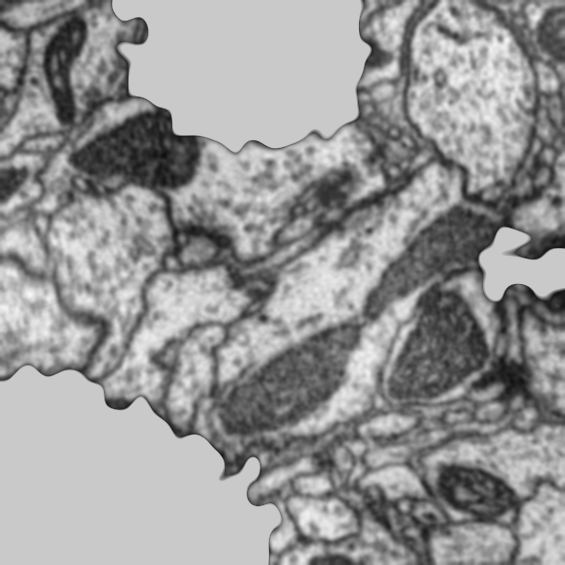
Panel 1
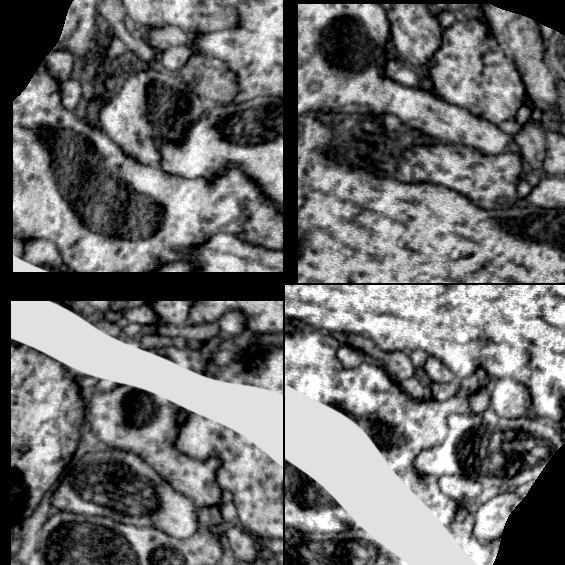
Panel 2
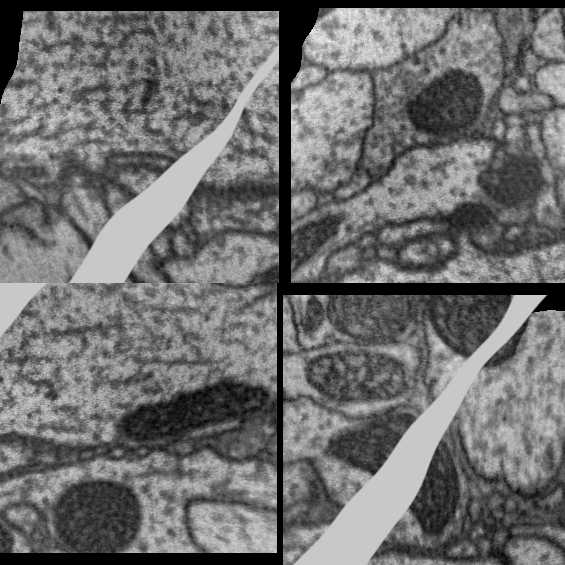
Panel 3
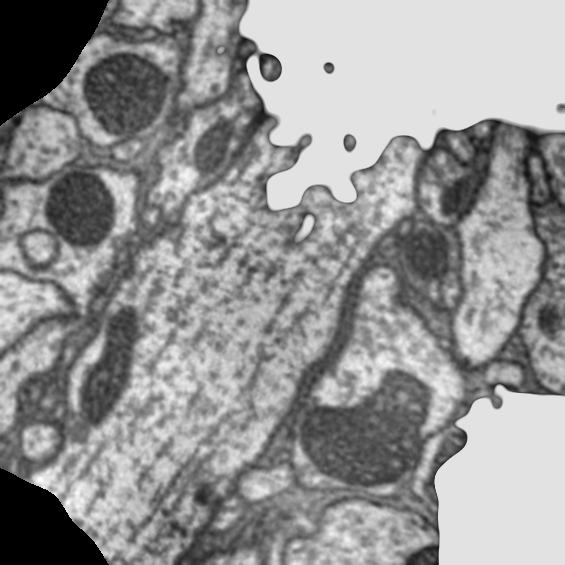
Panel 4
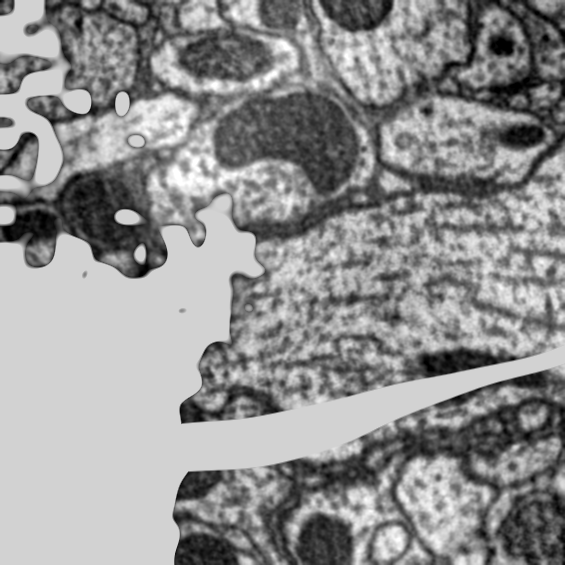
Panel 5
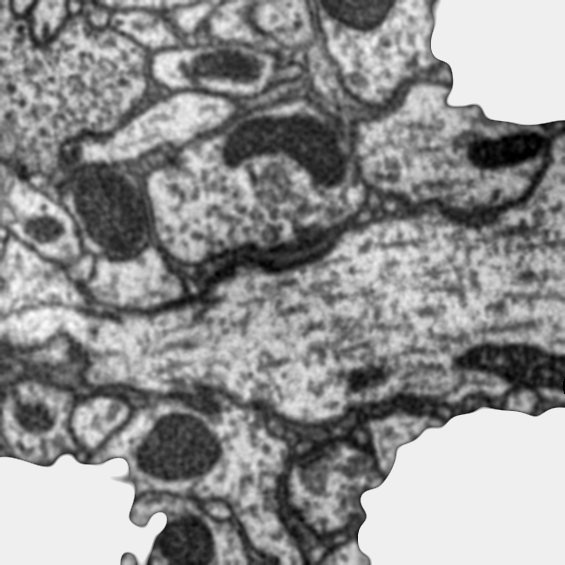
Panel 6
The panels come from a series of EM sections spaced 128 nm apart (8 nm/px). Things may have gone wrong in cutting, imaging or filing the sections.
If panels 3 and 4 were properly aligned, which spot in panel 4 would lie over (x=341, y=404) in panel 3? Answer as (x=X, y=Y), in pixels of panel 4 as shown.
(x=439, y=439)

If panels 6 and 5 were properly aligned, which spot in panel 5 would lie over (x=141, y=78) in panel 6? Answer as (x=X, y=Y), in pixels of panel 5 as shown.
(x=134, y=71)

